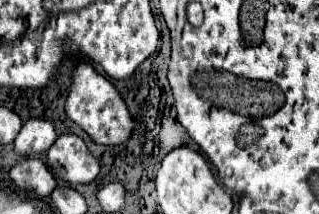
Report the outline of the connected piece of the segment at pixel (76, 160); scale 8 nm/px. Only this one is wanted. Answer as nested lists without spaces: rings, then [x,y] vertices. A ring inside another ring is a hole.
[[[76,134],[60,136],[48,150],[46,162],[56,178],[70,184],[90,184],[100,172],[98,160]]]

